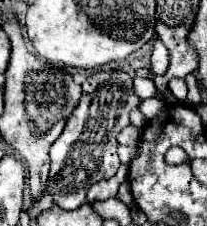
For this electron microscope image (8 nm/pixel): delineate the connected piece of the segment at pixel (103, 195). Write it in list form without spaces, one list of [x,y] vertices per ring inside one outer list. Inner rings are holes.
[[[122,164],[116,172],[116,176],[112,176],[110,180],[100,180],[96,184],[90,186],[88,190],[88,202],[94,202],[94,200],[108,200],[108,198],[114,198],[120,184],[126,180],[126,174],[128,174],[128,168]]]

